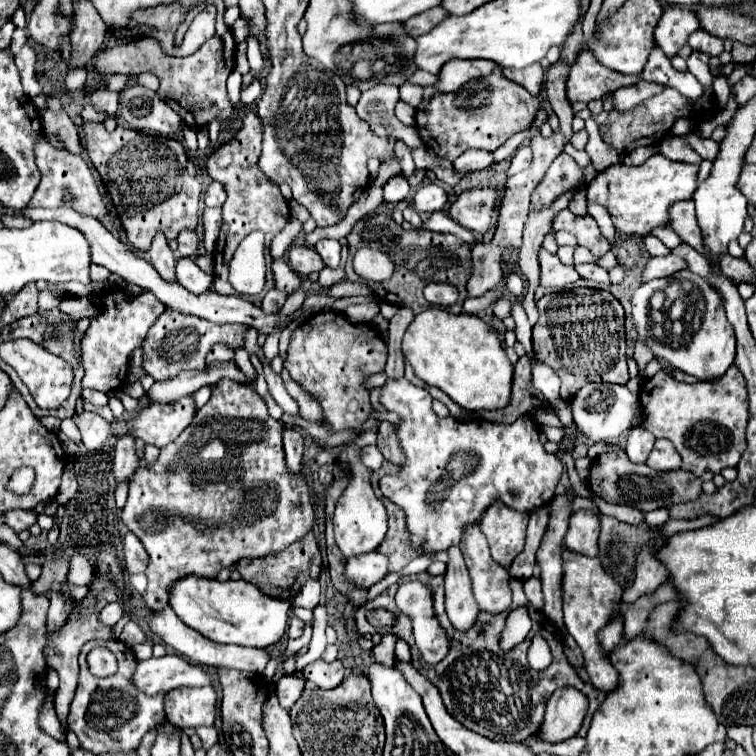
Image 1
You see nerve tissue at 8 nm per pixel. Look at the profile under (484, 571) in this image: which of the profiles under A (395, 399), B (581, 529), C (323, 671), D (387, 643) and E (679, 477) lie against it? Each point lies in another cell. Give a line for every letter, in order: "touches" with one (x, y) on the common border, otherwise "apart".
A: touches (463, 530)
B: apart
C: apart
D: apart
E: apart

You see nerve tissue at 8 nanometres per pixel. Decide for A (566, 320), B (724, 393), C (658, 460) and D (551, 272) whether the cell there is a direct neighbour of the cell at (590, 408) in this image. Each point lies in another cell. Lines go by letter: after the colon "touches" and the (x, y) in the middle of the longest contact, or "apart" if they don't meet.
A: touches (595, 382)
B: touches (642, 410)
C: apart
D: apart

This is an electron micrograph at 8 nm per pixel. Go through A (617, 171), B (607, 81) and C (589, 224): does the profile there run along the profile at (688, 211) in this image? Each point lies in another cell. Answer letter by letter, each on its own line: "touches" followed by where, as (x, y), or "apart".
A: touches (675, 203)
B: apart
C: apart

